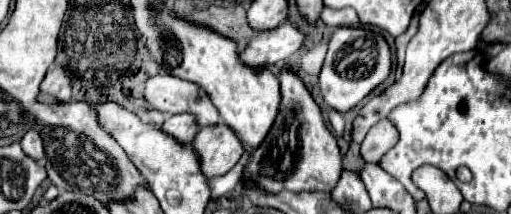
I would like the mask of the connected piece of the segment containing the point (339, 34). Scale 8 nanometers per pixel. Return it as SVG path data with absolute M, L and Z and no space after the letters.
M339 27L329 41L325 65L319 73L319 89L329 107L333 107L339 113L345 113L353 109L363 97L367 97L379 83L383 83L389 71L391 51L381 35L365 29Z

